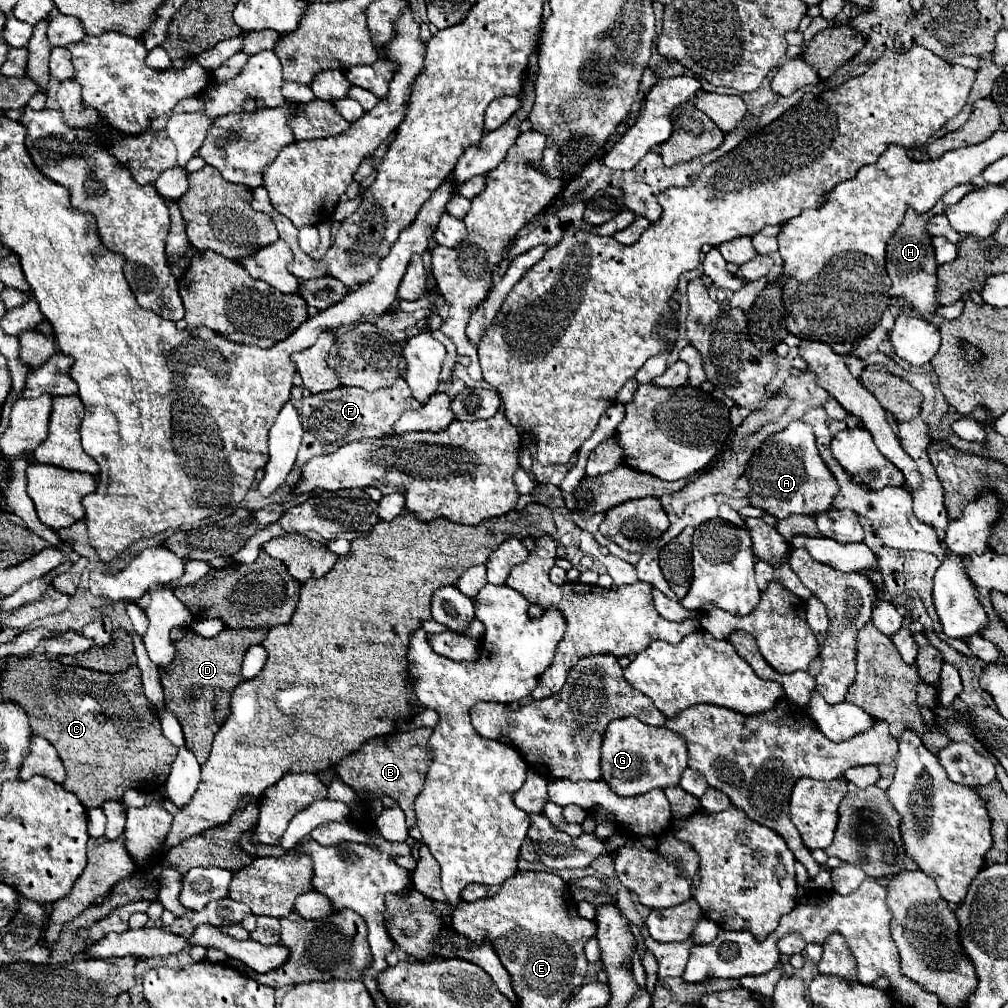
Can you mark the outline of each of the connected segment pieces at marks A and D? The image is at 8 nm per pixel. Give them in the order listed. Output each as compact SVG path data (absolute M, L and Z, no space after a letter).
M793 421L783 431L767 437L751 455L745 473L735 481L735 489L745 491L753 507L777 519L787 519L793 513L817 515L829 511L839 493L837 481L819 457L813 429L803 421Z
M177 627L171 631L171 643L175 645L175 659L159 667L161 685L165 691L165 707L179 719L185 733L185 747L195 753L203 765L211 751L211 741L219 727L229 717L229 701L233 689L243 683L241 663L251 645L259 645L267 635L267 629L223 629L217 637L205 639L191 629Z

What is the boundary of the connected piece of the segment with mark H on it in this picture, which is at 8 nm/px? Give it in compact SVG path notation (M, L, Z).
M973 183L967 185L959 185L955 189L951 189L933 209L929 209L927 213L919 215L915 213L911 207L905 211L905 219L903 223L897 227L897 231L893 233L893 237L889 237L887 243L887 275L891 277L893 285L889 289L891 297L905 297L909 301L911 307L915 307L919 311L919 315L923 317L931 317L935 315L935 309L939 307L935 303L935 295L937 295L937 261L935 261L935 253L933 253L933 245L931 245L931 235L927 233L927 223L933 215L943 213L951 203L957 203L965 193L969 193L971 189L975 189Z

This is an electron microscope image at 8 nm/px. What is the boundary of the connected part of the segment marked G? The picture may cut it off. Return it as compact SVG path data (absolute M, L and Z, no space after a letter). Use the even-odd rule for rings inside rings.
M623 717L609 723L607 731L603 733L601 743L601 779L611 787L617 795L643 795L651 789L665 789L671 785L677 785L681 779L681 773L687 769L687 751L685 743L677 733L669 733L665 727L649 727L641 723L635 717Z

